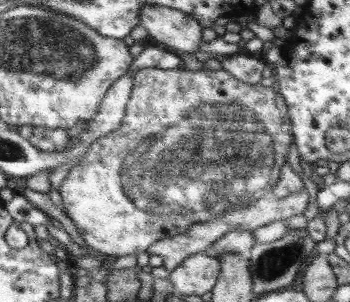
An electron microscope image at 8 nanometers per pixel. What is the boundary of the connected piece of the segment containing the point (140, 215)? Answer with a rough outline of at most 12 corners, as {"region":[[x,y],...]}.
{"region":[[142,68],[71,168],[85,244],[139,255],[272,191],[281,93]]}

